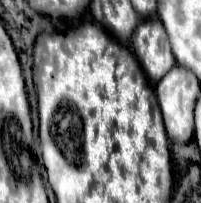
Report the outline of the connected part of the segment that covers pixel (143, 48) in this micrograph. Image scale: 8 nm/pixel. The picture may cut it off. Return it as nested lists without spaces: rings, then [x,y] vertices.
[[[154,18],[154,22],[138,24],[138,30],[134,30],[132,38],[132,50],[150,84],[156,84],[158,78],[162,78],[162,74],[176,64],[166,30],[158,18]]]

